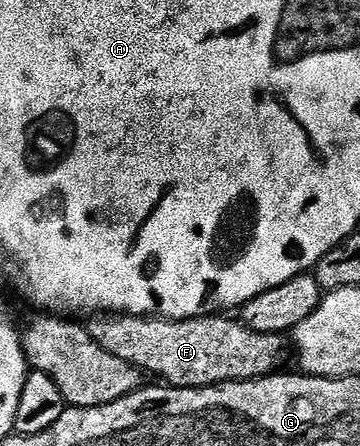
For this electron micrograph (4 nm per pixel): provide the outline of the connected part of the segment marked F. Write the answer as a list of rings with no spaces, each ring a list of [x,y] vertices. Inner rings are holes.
[[[98,314],[88,324],[88,331],[108,354],[116,354],[147,377],[159,376],[159,381],[172,388],[207,388],[213,384],[228,384],[231,380],[256,380],[277,373],[283,367],[282,359],[288,352],[288,340],[277,332],[257,332],[241,319],[226,320],[225,315],[197,316],[191,320],[164,320],[161,316],[128,316],[125,314]]]

